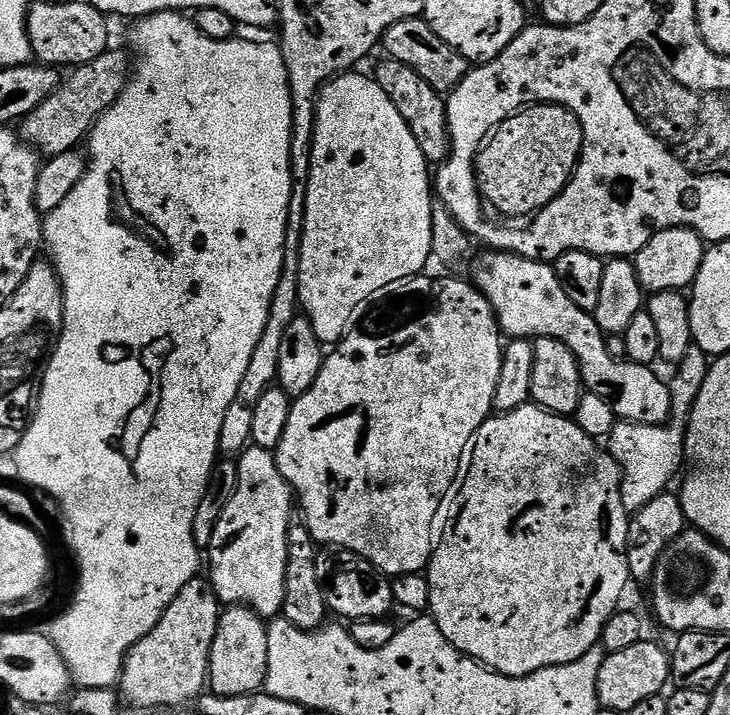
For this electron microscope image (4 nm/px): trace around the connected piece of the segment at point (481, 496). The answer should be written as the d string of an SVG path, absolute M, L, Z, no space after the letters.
M527 403L522 405L518 410L510 410L509 412L501 412L489 416L488 421L480 427L476 432L476 439L470 448L470 459L466 464L466 471L462 476L462 483L459 485L458 491L455 493L454 499L451 501L448 512L448 525L444 528L444 533L439 533L438 543L435 545L432 554L432 563L426 569L426 577L429 584L429 604L430 615L436 621L438 630L442 630L442 634L446 634L446 638L454 645L454 647L463 656L474 658L480 664L484 664L492 672L497 672L503 676L532 676L538 670L546 670L547 668L557 668L563 664L569 664L575 660L580 660L582 654L586 654L592 648L600 644L600 635L606 626L609 618L618 611L621 607L620 599L624 596L624 591L630 585L630 577L628 575L628 521L630 513L626 505L622 502L622 490L620 489L620 467L616 464L614 457L608 453L597 441L588 437L582 429L580 429L575 419L567 416L556 416L552 412L547 412L544 408L540 408L534 403Z

